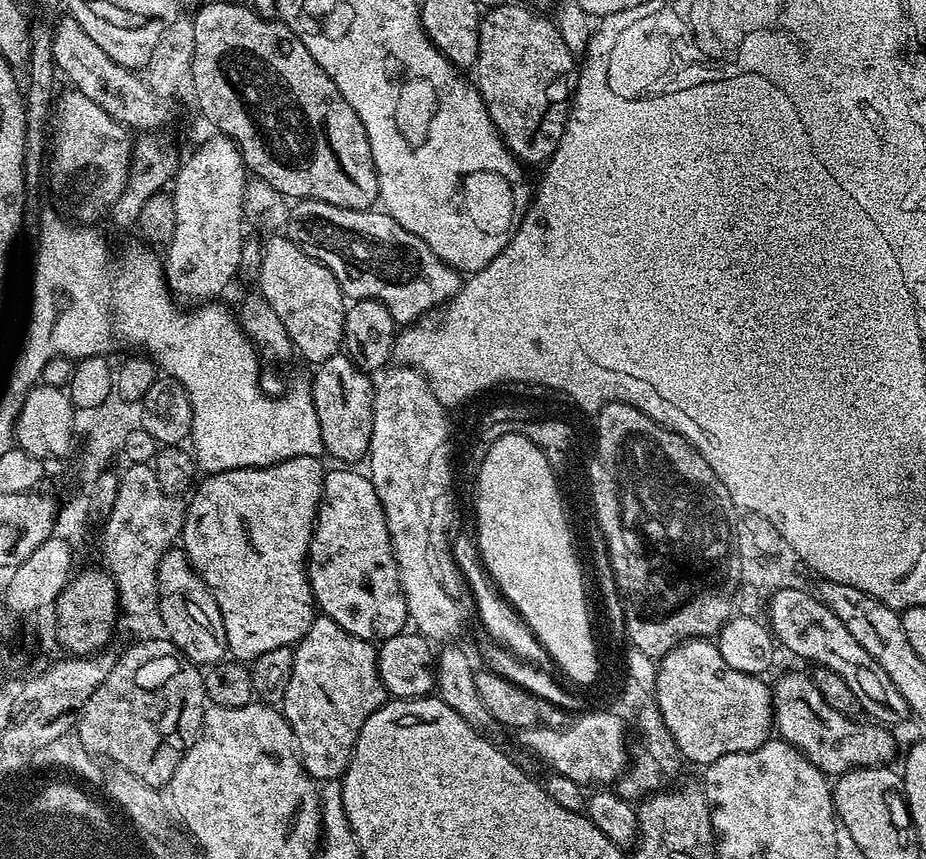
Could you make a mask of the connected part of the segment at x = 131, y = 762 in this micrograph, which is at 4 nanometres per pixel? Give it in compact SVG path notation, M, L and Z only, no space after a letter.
M159 639L140 640L117 655L114 670L110 670L106 682L102 682L102 686L90 694L74 725L75 735L80 735L79 747L89 754L97 752L97 757L106 760L120 760L133 772L140 773L145 784L157 790L171 782L174 770L178 770L178 762L182 762L188 747L200 735L206 707L204 672L187 660L171 640Z

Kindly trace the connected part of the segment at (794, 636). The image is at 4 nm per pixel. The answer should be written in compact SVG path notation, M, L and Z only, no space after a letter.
M803 587L780 588L768 602L768 624L779 642L779 645L809 660L812 666L829 668L846 682L847 686L857 695L861 709L869 712L873 721L885 726L895 726L902 718L909 715L908 703L902 694L898 694L898 686L890 682L890 674L854 642L854 634L842 626L840 619L826 607L819 595L803 592Z

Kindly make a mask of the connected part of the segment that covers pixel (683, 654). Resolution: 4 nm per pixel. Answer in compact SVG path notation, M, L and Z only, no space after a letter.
M711 639L687 640L659 661L654 703L681 757L707 766L726 754L754 750L773 735L772 689L764 682L759 676L726 666Z

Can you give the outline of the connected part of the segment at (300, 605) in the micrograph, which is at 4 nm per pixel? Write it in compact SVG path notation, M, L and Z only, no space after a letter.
M303 456L268 468L214 472L195 485L192 501L187 501L182 547L218 602L226 626L228 650L237 661L251 662L266 654L266 650L292 648L300 643L318 615L312 587L308 585L308 547L312 545L316 512L324 493L326 468L320 463L321 457Z

